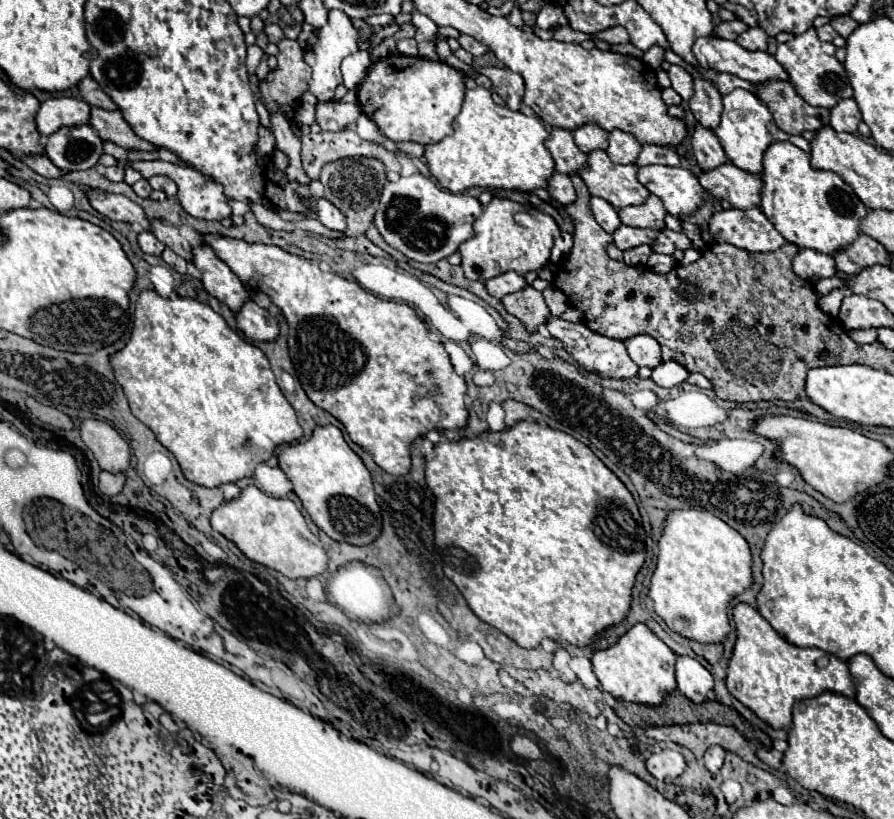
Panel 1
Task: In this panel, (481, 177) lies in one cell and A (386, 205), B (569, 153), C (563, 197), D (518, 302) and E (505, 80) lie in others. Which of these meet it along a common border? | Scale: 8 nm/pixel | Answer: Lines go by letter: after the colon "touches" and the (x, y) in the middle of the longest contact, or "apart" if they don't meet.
A: touches (445, 188)
B: touches (549, 150)
C: touches (547, 179)
D: apart
E: touches (509, 108)

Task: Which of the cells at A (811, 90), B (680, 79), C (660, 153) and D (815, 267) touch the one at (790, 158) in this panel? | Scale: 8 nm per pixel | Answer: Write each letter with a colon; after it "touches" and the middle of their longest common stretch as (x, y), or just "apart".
A: apart
B: apart
C: apart
D: touches (816, 250)

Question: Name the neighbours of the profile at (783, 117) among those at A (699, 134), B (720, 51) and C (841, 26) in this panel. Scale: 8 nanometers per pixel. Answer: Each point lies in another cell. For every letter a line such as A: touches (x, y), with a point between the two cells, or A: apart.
A: apart
B: touches (771, 79)
C: apart

